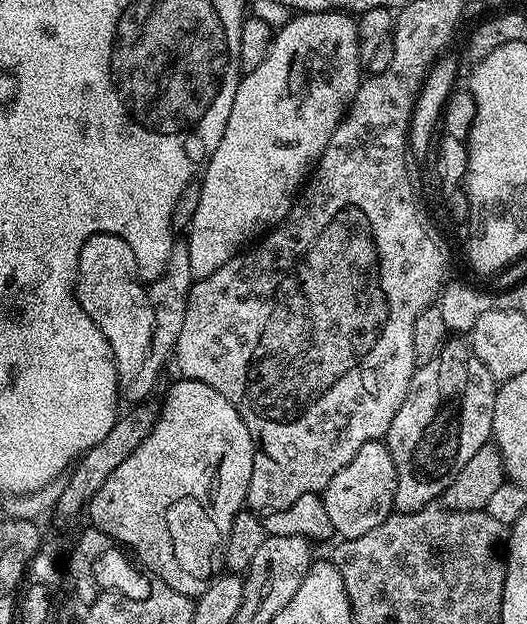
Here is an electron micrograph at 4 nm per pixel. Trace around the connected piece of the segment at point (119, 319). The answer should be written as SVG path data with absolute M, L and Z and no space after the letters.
M101 233L100 235L90 235L87 238L77 261L75 293L83 312L95 322L97 329L101 329L101 333L109 341L109 349L115 358L120 396L140 395L143 398L140 400L150 400L147 398L150 397L151 390L155 387L155 378L159 375L158 369L155 368L157 350L153 345L155 329L153 305L148 288L140 280L137 257L131 246L120 235Z

